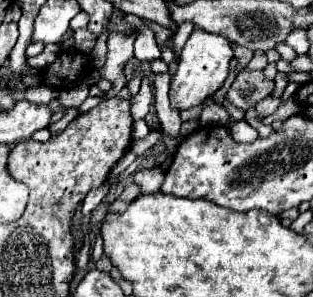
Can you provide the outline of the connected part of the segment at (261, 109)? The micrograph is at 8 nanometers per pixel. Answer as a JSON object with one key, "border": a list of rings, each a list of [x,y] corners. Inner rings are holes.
{"border":[[[269,96],[269,98],[265,98],[265,100],[261,100],[261,102],[257,102],[257,106],[255,106],[257,118],[265,118],[265,116],[273,114],[273,112],[277,110],[279,102],[281,102],[281,100],[275,100],[275,98],[271,98],[271,96]]]}

